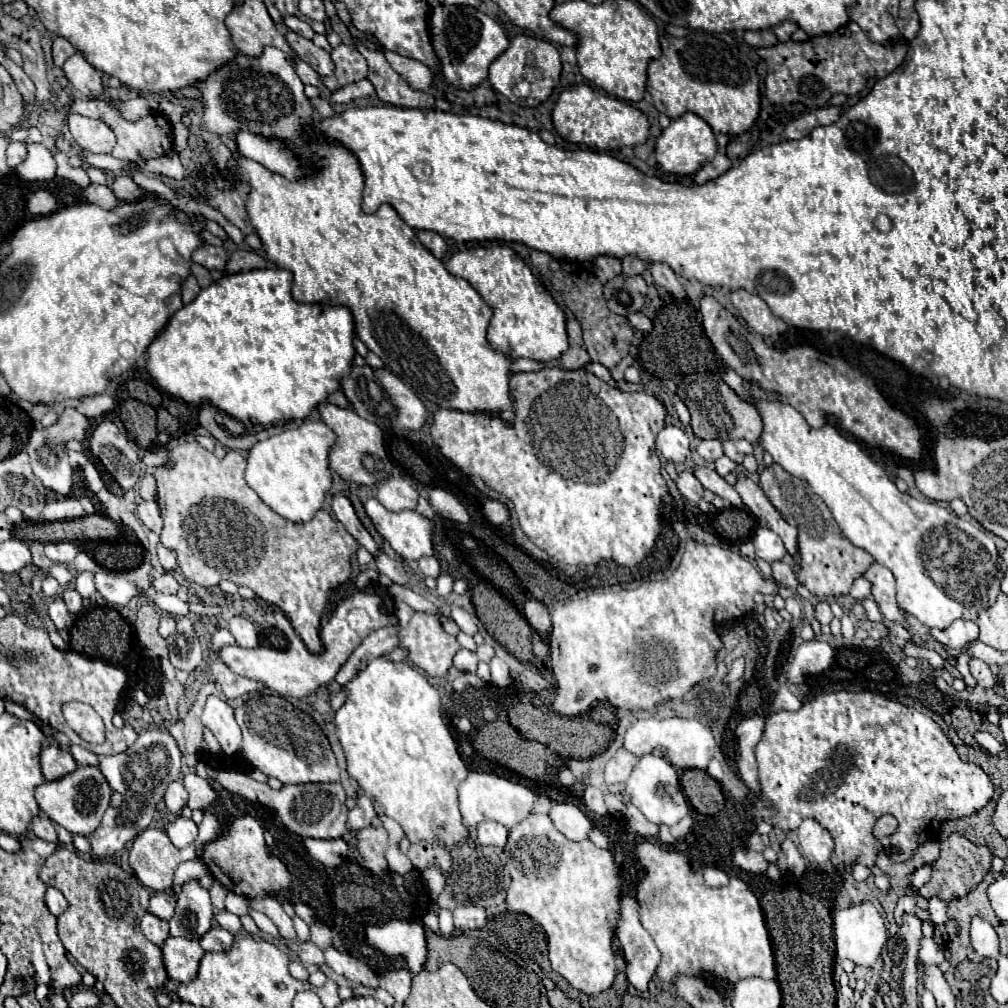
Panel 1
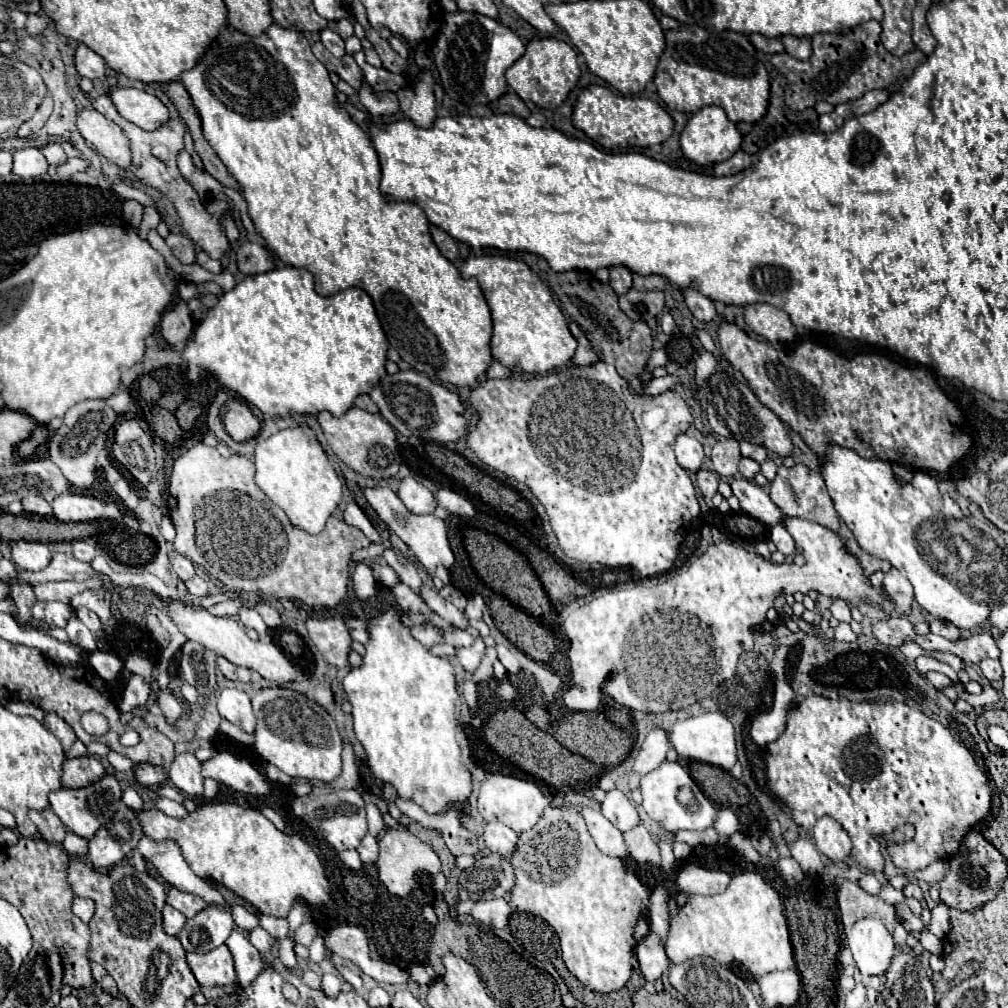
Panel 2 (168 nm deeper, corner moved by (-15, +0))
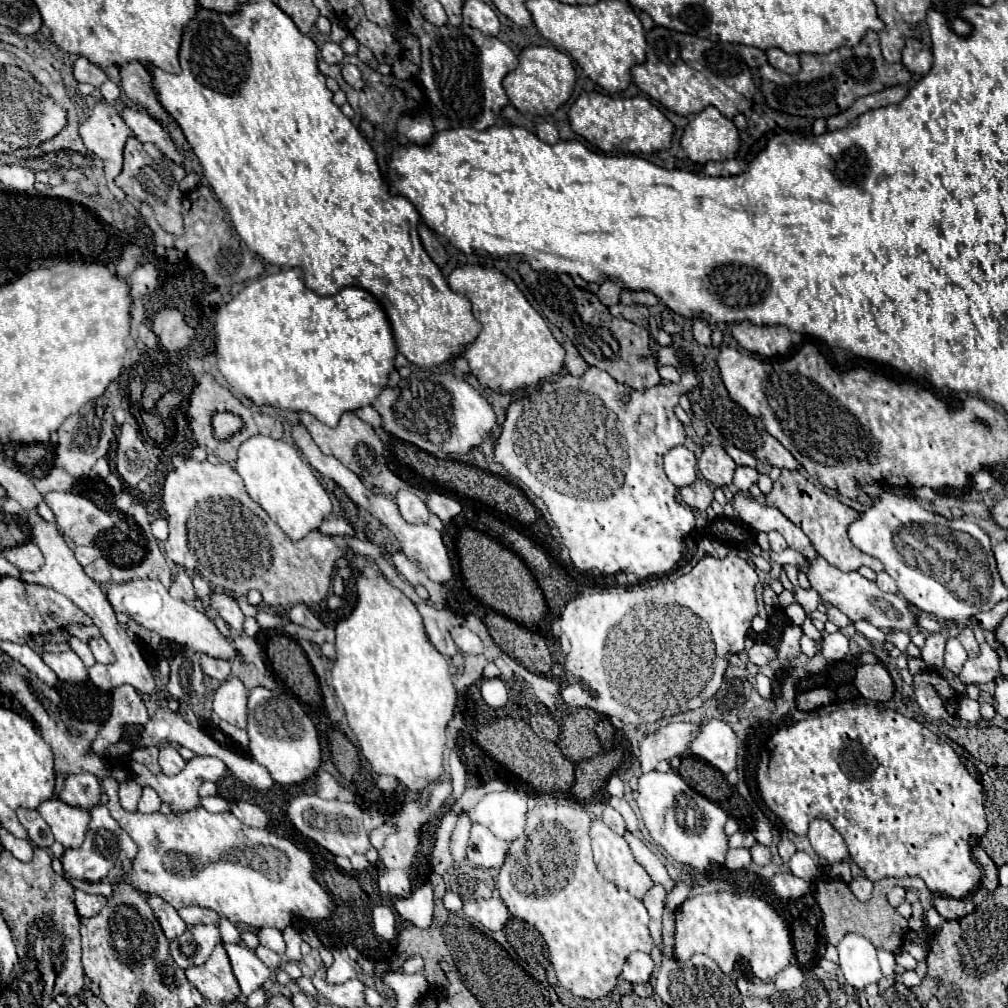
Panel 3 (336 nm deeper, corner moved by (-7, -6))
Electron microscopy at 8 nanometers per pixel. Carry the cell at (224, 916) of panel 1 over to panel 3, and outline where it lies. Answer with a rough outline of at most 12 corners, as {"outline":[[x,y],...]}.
{"outline":[[263,948],[255,954],[269,970],[277,970],[281,966],[281,956]]}

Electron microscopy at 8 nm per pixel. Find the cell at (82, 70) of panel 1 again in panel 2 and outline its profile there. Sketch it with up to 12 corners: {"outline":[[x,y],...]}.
{"outline":[[137,88],[109,92],[117,112],[143,130],[169,120],[167,106]]}

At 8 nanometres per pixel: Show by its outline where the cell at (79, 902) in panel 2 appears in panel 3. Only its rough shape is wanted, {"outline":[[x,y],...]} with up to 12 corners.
{"outline":[[75,890],[81,918],[99,914],[107,898]]}

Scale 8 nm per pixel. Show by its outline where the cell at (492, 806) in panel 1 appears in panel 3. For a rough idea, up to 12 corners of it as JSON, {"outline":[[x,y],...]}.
{"outline":[[491,792],[471,816],[497,838],[513,842],[525,830],[527,798]]}

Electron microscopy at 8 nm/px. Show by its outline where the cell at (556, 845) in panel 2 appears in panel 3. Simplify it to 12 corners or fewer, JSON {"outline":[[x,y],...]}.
{"outline":[[529,810],[497,888],[595,1000],[651,952],[643,902],[605,882],[589,812]]}

